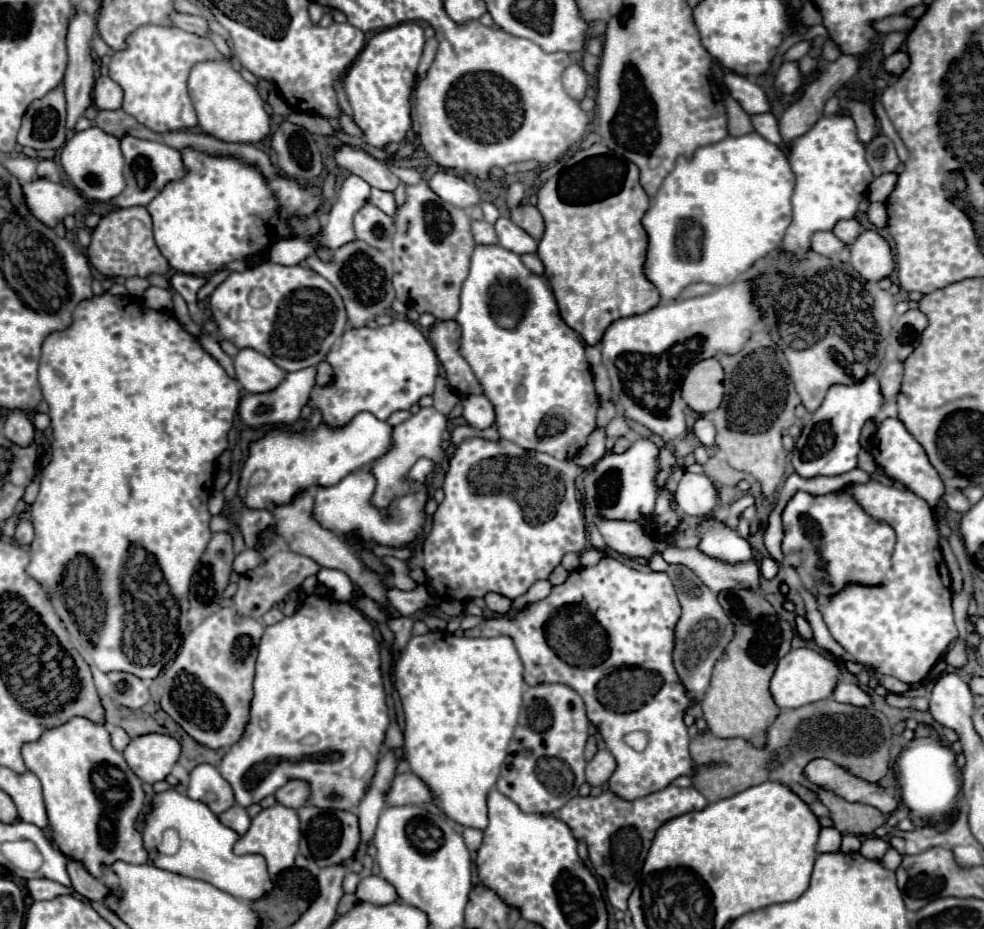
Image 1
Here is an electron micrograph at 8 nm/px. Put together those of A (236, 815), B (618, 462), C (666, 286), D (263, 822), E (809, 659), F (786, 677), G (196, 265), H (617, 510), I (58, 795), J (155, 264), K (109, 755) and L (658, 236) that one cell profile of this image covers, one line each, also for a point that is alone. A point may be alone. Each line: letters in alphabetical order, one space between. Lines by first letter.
A
B H
C L
D
E F
G
I K
J

